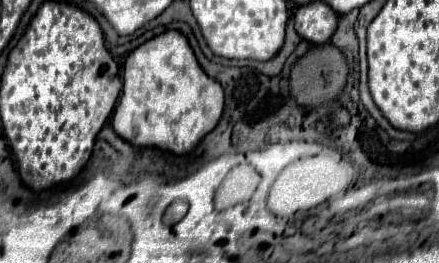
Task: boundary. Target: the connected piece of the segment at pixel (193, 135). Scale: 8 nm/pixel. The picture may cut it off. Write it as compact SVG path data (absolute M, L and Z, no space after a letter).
M167 30L127 56L123 92L111 126L133 146L157 146L175 154L187 154L215 128L221 112L223 86L199 66L189 40L179 30Z

